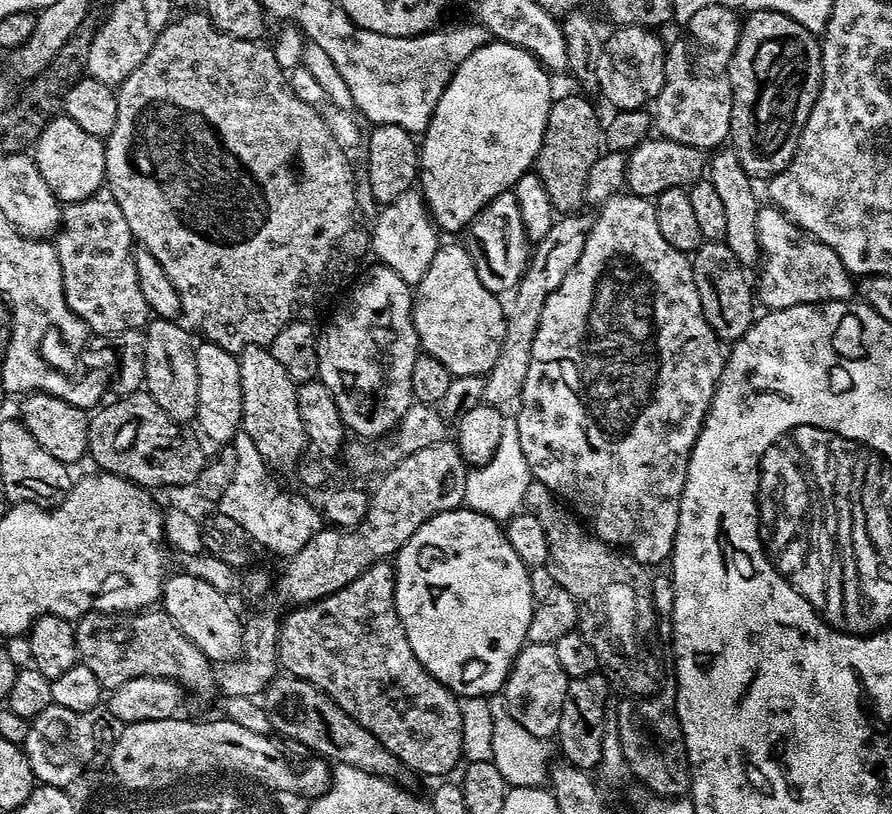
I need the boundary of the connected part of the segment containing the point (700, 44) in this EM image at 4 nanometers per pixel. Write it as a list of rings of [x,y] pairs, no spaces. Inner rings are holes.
[[[721,4],[706,6],[688,20],[684,36],[667,45],[664,85],[654,101],[654,128],[663,139],[705,150],[719,149],[729,139],[732,87],[728,67],[741,25],[734,13]]]

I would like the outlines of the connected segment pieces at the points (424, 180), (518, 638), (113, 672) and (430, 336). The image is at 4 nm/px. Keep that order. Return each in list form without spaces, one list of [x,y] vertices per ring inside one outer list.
[[[499,42],[482,45],[456,67],[418,144],[418,191],[428,206],[428,215],[441,233],[467,229],[495,196],[515,189],[518,178],[533,171],[544,145],[546,118],[554,99],[551,78],[548,69],[531,53]]]
[[[467,506],[439,513],[425,521],[421,528],[401,546],[400,551],[394,556],[394,571],[396,574],[398,618],[406,630],[410,650],[414,650],[418,662],[422,662],[424,669],[434,678],[438,678],[438,682],[445,684],[450,691],[455,692],[457,697],[460,698],[469,696],[491,697],[493,694],[499,693],[508,680],[508,671],[511,670],[516,655],[522,651],[528,639],[530,618],[534,607],[532,591],[530,590],[530,578],[528,577],[530,569],[527,564],[522,562],[522,558],[518,558],[518,554],[514,554],[514,546],[510,546],[501,521],[492,520],[486,514],[475,512],[474,509]]]
[[[145,610],[127,614],[91,612],[75,621],[79,663],[90,666],[106,690],[143,676],[157,676],[175,682],[183,691],[208,696],[217,691],[217,669],[206,654],[174,626],[163,610]]]
[[[441,243],[440,249],[434,254],[434,262],[430,262],[430,270],[422,274],[422,282],[414,285],[412,321],[421,349],[427,355],[438,358],[438,362],[442,362],[442,366],[446,366],[453,377],[484,376],[494,366],[494,362],[498,362],[498,350],[502,350],[502,338],[506,334],[504,304],[497,293],[482,286],[482,278],[478,278],[478,270],[474,270],[474,262],[463,243]]]

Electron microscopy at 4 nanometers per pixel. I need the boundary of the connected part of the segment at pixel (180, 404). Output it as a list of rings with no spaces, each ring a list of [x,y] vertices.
[[[149,319],[144,341],[146,342],[146,374],[144,388],[152,395],[154,402],[174,418],[174,422],[188,426],[196,419],[198,410],[198,362],[196,361],[196,344],[193,333],[183,323],[176,320]]]

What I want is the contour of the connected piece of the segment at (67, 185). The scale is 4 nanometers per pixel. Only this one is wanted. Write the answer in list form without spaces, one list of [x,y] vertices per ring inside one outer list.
[[[63,114],[45,126],[40,137],[36,139],[34,159],[50,190],[65,205],[78,202],[82,198],[90,198],[105,187],[104,140],[94,134],[86,134],[86,130],[78,126],[78,122]]]

